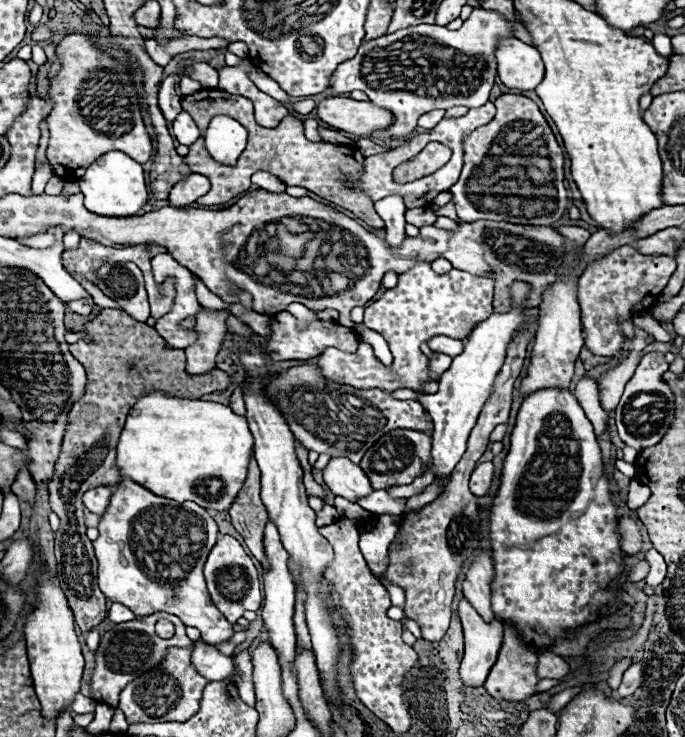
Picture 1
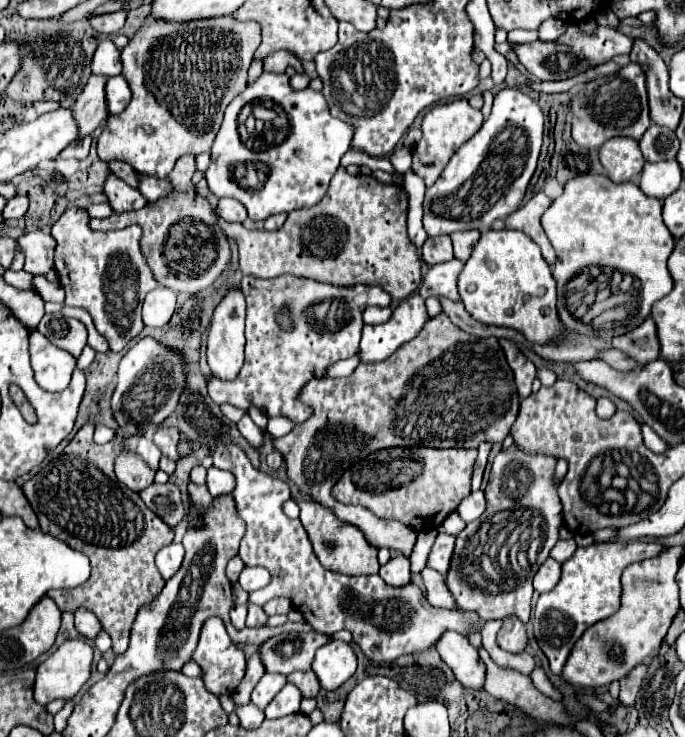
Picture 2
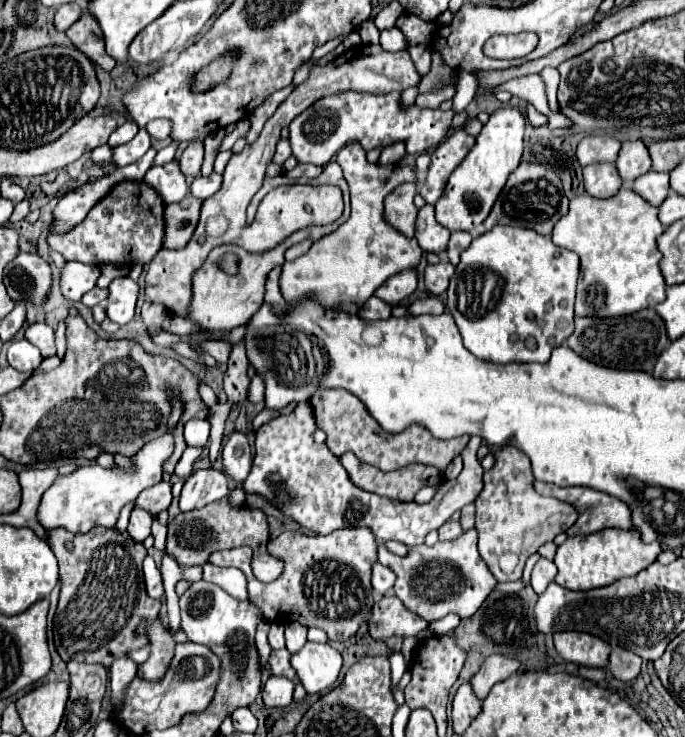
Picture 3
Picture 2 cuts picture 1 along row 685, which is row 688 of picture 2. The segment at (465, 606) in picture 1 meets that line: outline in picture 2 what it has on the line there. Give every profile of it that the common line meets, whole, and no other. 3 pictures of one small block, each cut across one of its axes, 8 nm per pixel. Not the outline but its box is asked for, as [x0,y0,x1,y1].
[436,632,486,690]

